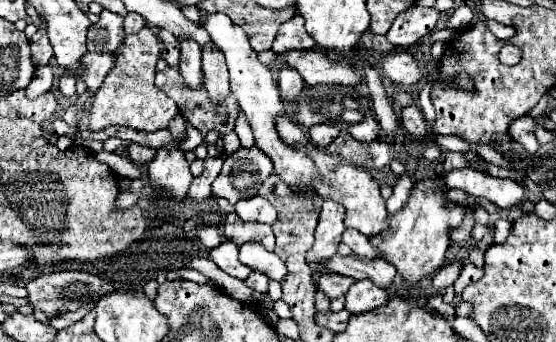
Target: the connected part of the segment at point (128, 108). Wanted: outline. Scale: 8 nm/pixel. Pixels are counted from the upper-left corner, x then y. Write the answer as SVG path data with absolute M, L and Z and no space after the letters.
M149 27L125 37L123 45L117 49L117 67L109 71L101 89L95 93L95 101L91 105L91 129L125 125L149 133L167 127L167 123L177 115L177 105L153 83L159 55L159 39Z

